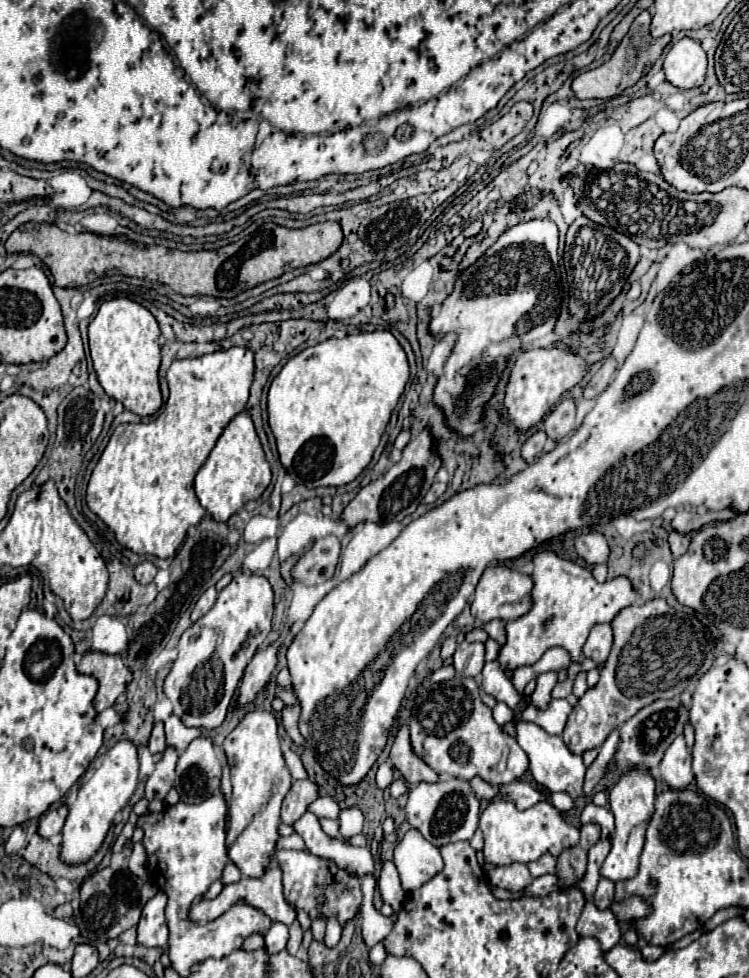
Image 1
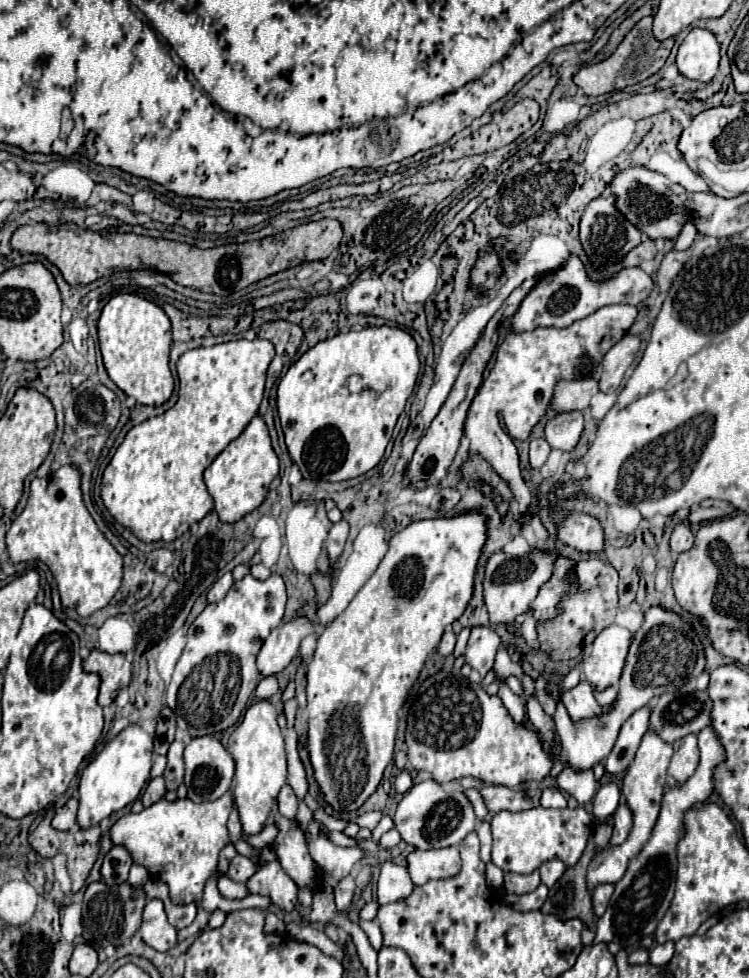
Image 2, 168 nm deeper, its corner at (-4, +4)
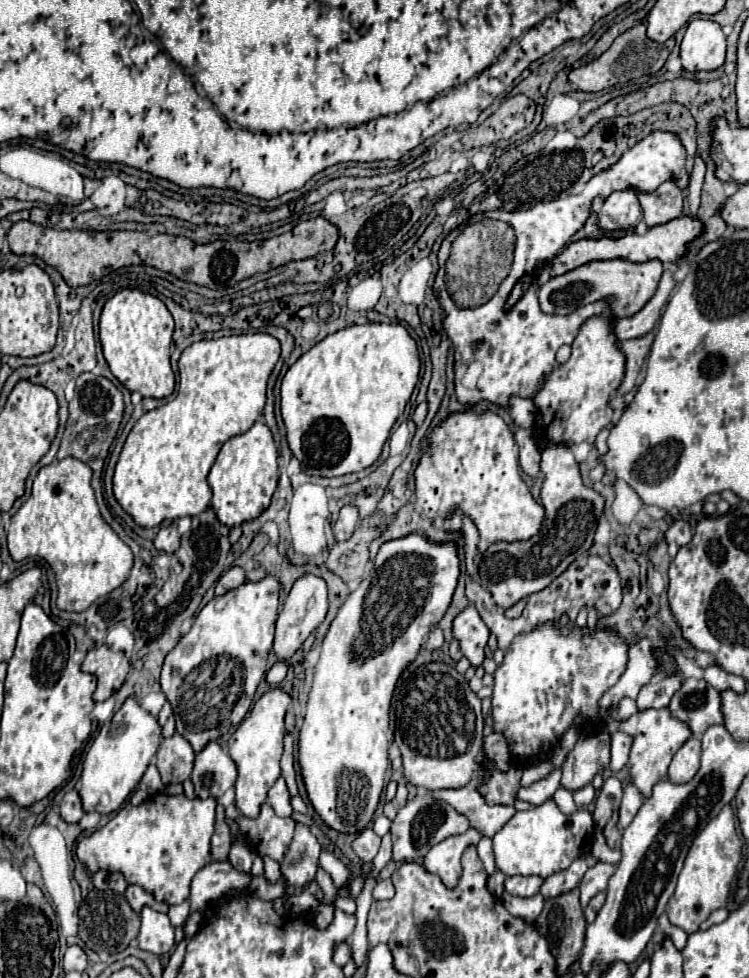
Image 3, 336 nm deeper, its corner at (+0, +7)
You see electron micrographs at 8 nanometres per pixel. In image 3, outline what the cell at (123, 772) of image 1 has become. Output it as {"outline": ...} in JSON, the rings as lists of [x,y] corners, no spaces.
{"outline":[[[130,696],[122,704],[122,708],[114,714],[110,724],[102,726],[100,734],[86,752],[80,778],[82,786],[78,790],[84,810],[86,812],[96,810],[100,814],[110,814],[118,810],[140,782],[142,774],[150,764],[150,758],[156,754],[160,746],[160,740],[162,740],[162,728],[158,720],[150,712],[146,712],[134,696]]]}

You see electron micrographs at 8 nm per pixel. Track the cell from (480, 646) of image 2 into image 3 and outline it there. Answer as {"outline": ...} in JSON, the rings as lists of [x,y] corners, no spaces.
{"outline":[[[468,604],[452,622],[452,636],[460,642],[462,654],[476,668],[484,662],[484,646],[488,642],[490,630],[480,618],[474,604]]]}

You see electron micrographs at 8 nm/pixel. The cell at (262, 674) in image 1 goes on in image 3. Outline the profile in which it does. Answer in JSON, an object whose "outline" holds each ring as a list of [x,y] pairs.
{"outline":[[[304,574],[300,576],[284,606],[282,606],[282,612],[278,614],[278,622],[276,622],[276,638],[274,638],[274,652],[280,660],[288,660],[292,658],[304,644],[304,640],[310,636],[310,632],[314,632],[318,628],[318,624],[324,620],[328,612],[328,588],[326,588],[326,582],[320,578],[320,576],[314,576],[314,574]]]}

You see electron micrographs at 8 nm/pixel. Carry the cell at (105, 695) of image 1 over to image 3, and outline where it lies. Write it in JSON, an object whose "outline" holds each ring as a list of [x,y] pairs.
{"outline":[[[108,646],[88,650],[82,672],[94,674],[98,678],[98,688],[94,692],[94,702],[108,700],[126,680],[130,672],[130,660],[122,652],[114,652]]]}

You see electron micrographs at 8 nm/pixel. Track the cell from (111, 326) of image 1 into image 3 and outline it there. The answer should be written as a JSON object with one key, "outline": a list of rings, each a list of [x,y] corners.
{"outline":[[[120,290],[112,296],[100,316],[100,344],[112,374],[130,392],[164,398],[174,392],[174,372],[170,368],[174,318],[164,302],[142,290]]]}

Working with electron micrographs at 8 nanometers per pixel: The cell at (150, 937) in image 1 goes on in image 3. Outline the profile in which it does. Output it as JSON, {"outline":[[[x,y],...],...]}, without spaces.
{"outline":[[[144,906],[142,914],[140,914],[140,921],[138,946],[156,956],[168,954],[174,946],[174,928],[172,928],[168,916]]]}

